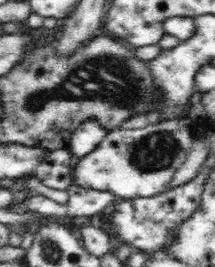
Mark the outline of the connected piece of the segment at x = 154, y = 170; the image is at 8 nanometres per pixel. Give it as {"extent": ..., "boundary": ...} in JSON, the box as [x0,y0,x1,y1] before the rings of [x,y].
{"extent":[74,119,194,199],"boundary":[[[188,119],[150,123],[147,126],[134,127],[128,130],[108,130],[103,141],[75,165],[74,183],[85,189],[111,192],[119,199],[130,199],[130,197],[138,196],[153,197],[153,195],[167,189],[168,184],[174,179],[177,169],[185,162],[188,150],[194,141],[190,130]]]}

